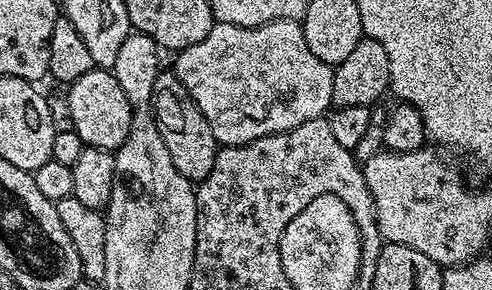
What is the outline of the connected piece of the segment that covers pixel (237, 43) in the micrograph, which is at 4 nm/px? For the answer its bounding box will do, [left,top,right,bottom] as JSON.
[175,20,334,146]

